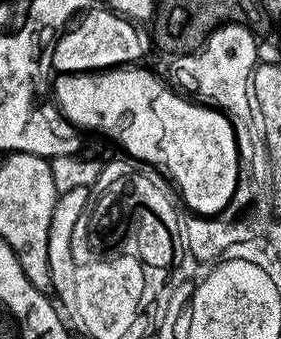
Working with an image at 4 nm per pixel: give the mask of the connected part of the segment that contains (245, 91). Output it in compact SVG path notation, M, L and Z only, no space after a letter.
M221 23L197 51L175 56L169 62L172 64L168 67L168 75L166 74L167 82L177 92L187 93L193 100L211 105L233 120L244 119L254 111L254 103L250 98L250 84L252 70L258 66L257 42L257 36L245 24Z

